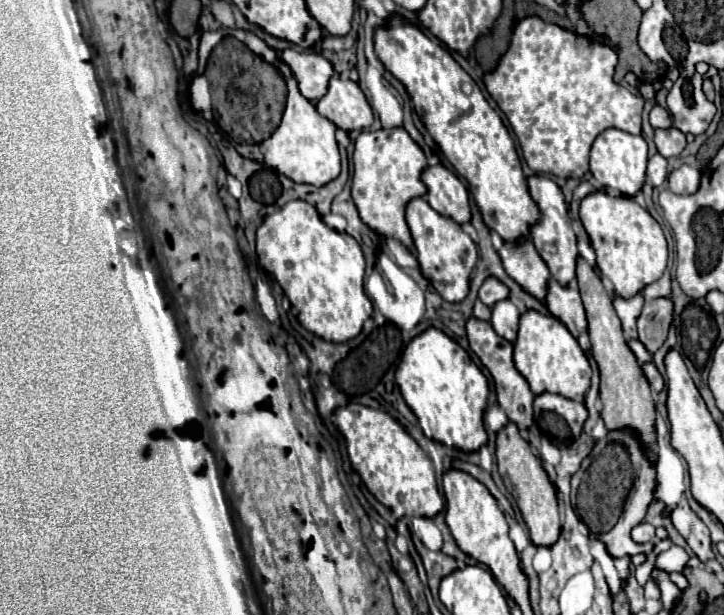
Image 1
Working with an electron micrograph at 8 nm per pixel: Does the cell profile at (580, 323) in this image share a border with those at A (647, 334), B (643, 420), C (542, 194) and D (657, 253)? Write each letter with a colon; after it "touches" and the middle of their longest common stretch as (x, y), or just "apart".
A: apart
B: touches (583, 305)
C: touches (561, 284)
D: apart

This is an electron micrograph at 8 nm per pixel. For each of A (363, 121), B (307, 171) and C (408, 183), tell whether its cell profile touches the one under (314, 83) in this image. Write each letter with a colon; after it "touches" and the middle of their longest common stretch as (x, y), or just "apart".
A: touches (327, 88)
B: touches (297, 84)
C: apart

